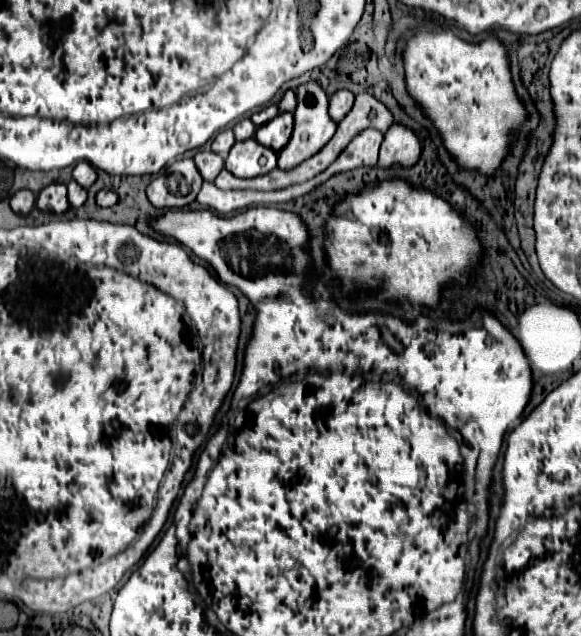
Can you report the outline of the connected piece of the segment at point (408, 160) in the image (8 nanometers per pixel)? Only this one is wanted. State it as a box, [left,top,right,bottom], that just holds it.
[379,122,421,168]

